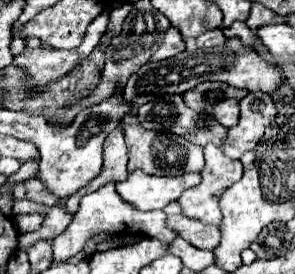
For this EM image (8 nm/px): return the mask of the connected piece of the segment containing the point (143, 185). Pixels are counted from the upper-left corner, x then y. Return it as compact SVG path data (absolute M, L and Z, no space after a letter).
M140 169L128 173L126 181L116 183L118 195L140 211L164 209L170 201L176 201L186 189L200 183L198 173L186 173L180 177L148 175Z

